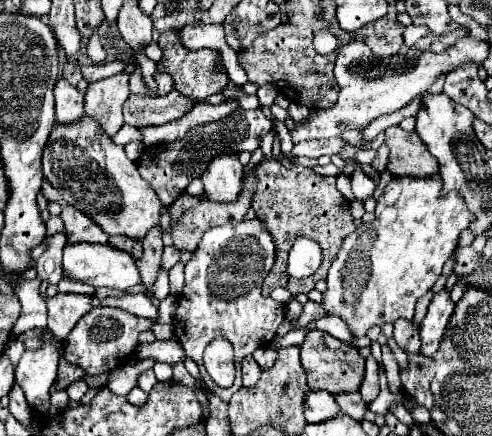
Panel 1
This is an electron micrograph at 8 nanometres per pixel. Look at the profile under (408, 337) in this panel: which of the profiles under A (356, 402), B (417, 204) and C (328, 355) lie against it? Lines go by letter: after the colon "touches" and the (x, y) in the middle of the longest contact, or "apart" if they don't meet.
A: apart
B: touches (402, 318)
C: apart

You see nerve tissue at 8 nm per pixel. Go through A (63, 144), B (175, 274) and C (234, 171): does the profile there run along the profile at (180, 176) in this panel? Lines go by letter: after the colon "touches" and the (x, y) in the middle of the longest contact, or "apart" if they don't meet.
A: touches (150, 185)
B: apart
C: touches (214, 158)

